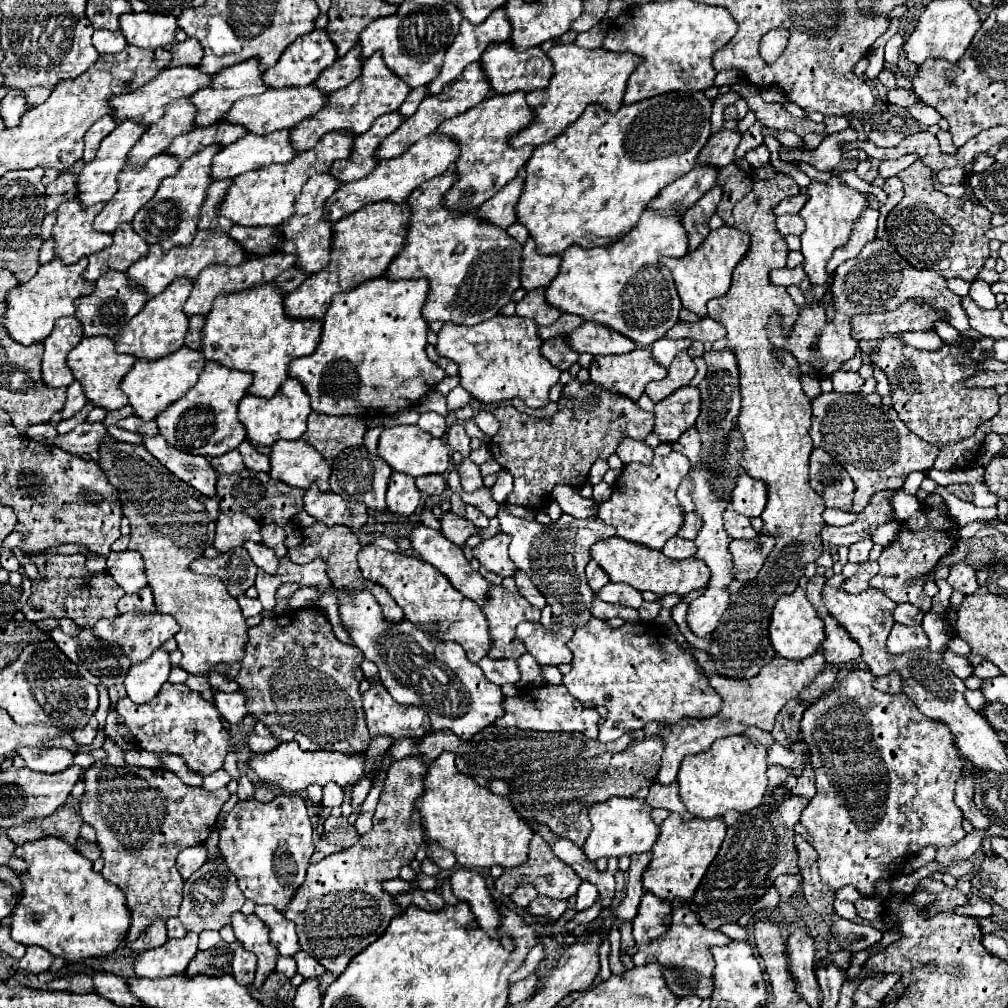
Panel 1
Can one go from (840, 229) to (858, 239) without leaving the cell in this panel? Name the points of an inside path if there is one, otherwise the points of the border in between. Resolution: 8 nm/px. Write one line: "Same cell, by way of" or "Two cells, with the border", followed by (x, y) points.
Two cells, with the border (833, 275), (827, 271), (828, 260), (832, 258), (836, 248), (848, 242), (848, 238), (852, 234), (854, 222), (868, 207)

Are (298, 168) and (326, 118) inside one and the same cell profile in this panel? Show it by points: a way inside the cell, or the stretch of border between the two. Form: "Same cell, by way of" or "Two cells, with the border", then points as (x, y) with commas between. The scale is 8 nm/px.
Two cells, with the border (295, 154), (311, 150), (320, 141), (320, 138), (328, 132), (347, 132), (355, 137)

